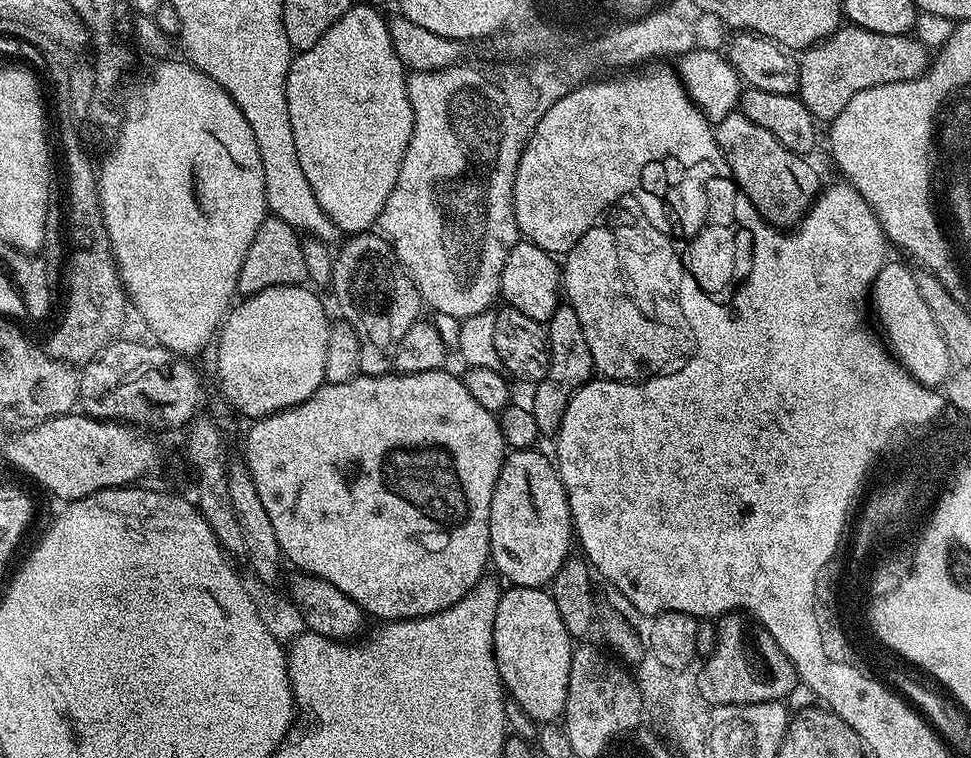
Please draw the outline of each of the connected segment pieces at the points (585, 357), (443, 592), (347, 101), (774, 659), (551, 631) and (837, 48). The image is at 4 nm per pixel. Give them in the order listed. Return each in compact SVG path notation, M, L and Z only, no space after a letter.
M561 306L551 320L547 321L548 346L552 353L552 362L546 379L535 385L536 397L530 401L532 416L536 420L536 430L541 437L555 437L560 431L560 423L567 410L569 397L581 385L588 383L594 376L594 365L590 346L586 346L586 334L582 334L582 322L574 314L571 306Z
M430 370L429 372L419 372L413 376L407 374L389 374L383 376L359 375L350 382L342 382L341 384L323 383L320 389L315 392L306 402L299 404L294 408L288 408L284 412L275 412L273 416L261 416L255 421L256 424L248 432L248 441L244 444L244 456L250 474L254 478L254 486L258 486L258 498L262 498L262 506L266 506L266 514L270 518L270 522L274 525L274 534L280 543L280 551L283 559L288 560L301 573L317 576L326 582L330 582L330 586L338 586L338 590L342 590L342 594L349 596L353 602L359 606L361 610L369 617L377 616L380 622L395 622L397 620L415 620L417 618L426 618L435 612L447 612L450 606L459 604L460 599L466 593L472 591L477 584L480 583L485 575L484 567L489 567L490 553L490 502L494 498L494 490L496 483L500 477L500 471L504 465L506 455L506 441L504 439L504 429L501 427L499 419L491 412L486 410L486 406L481 406L477 400L470 394L470 390L466 390L463 379L459 375L448 372L449 370Z
M353 3L348 12L334 22L314 46L297 51L292 57L292 65L286 78L286 102L290 110L290 126L294 130L294 146L298 146L298 162L302 162L302 174L306 174L306 182L310 182L310 190L314 190L314 198L318 198L318 206L322 206L324 213L335 222L341 233L359 234L369 231L379 221L386 206L386 198L390 198L390 190L394 190L398 182L398 174L408 143L412 140L414 126L412 103L408 97L408 76L404 63L396 53L386 16L368 4Z
M744 614L719 617L716 649L703 661L704 669L698 681L698 696L711 706L721 704L761 704L775 700L787 701L796 689L798 677L790 658L774 642L774 638L757 620Z
M512 586L501 595L494 620L494 648L500 680L511 699L537 725L559 721L568 702L574 637L544 588Z
M841 26L828 37L810 48L803 49L800 62L800 101L810 110L817 122L831 122L846 110L850 98L862 90L870 90L874 86L882 86L890 82L906 82L923 76L930 67L930 49L917 40L915 35L878 34L865 28Z

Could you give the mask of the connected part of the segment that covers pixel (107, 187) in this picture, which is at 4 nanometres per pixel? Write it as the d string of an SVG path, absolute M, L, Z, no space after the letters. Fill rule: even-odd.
M179 58L176 63L164 65L160 69L152 64L148 74L144 85L137 90L136 97L129 102L128 109L124 112L124 125L120 128L120 137L117 138L112 153L107 153L103 157L107 163L103 174L105 216L109 228L106 240L114 259L120 259L125 280L135 295L136 303L140 304L149 319L157 323L157 332L163 337L159 347L167 348L178 356L196 358L208 343L208 347L213 343L222 321L233 307L232 296L237 295L236 283L238 274L242 270L242 262L246 262L246 254L254 242L254 234L258 234L258 226L262 226L264 217L269 215L266 178L250 122L246 122L242 110L221 84L214 82L214 78L210 78L201 68L195 68L184 58ZM146 104L152 104L152 115L148 117L146 117Z

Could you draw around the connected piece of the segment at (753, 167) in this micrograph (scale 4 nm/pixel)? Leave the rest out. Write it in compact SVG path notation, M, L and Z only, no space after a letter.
M738 110L719 120L714 131L718 146L728 158L731 179L736 179L743 199L752 205L755 215L772 226L799 224L822 191L820 176L808 158L782 146L770 130L754 126Z

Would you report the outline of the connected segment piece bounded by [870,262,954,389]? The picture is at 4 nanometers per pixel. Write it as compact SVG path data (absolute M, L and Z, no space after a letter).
M885 263L883 270L876 275L876 282L870 289L871 299L876 299L876 312L892 342L890 348L895 359L916 383L935 389L943 385L953 373L954 360L934 320L934 314L923 300L919 279L915 275L912 277L912 272L906 265L892 263Z

